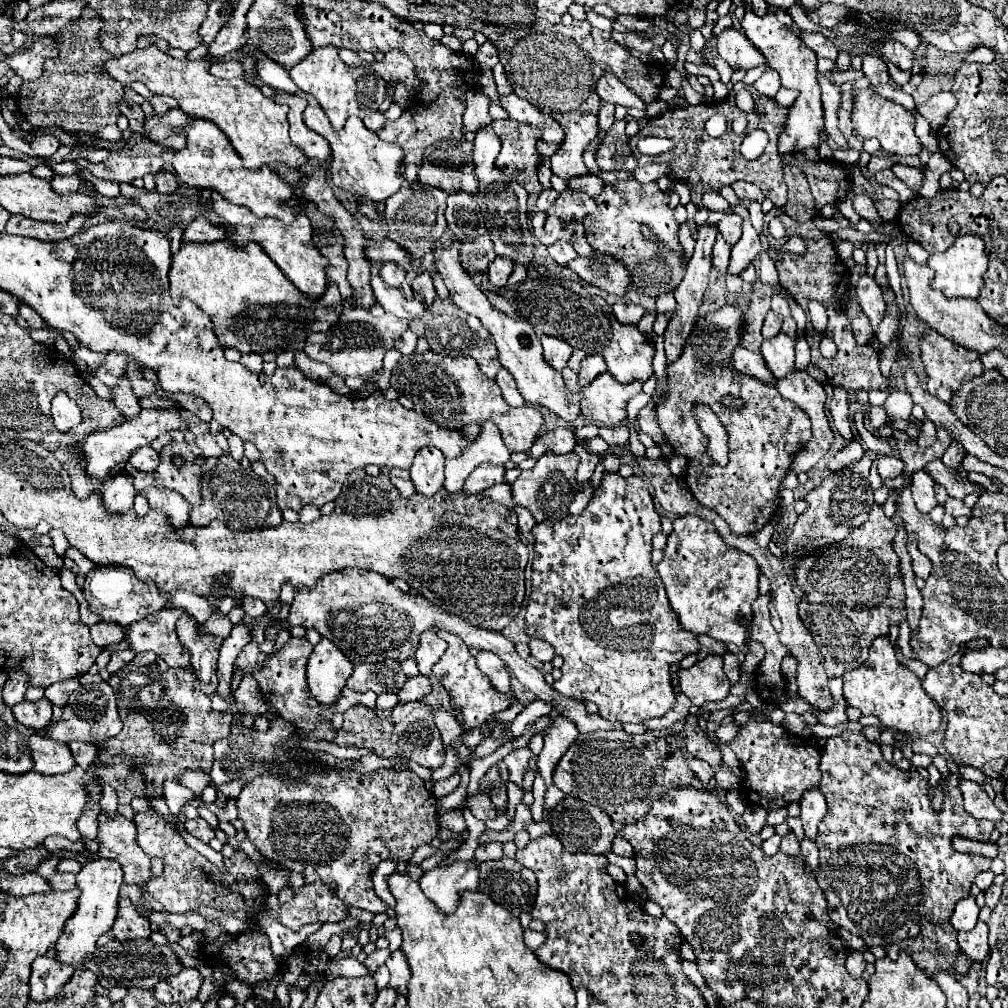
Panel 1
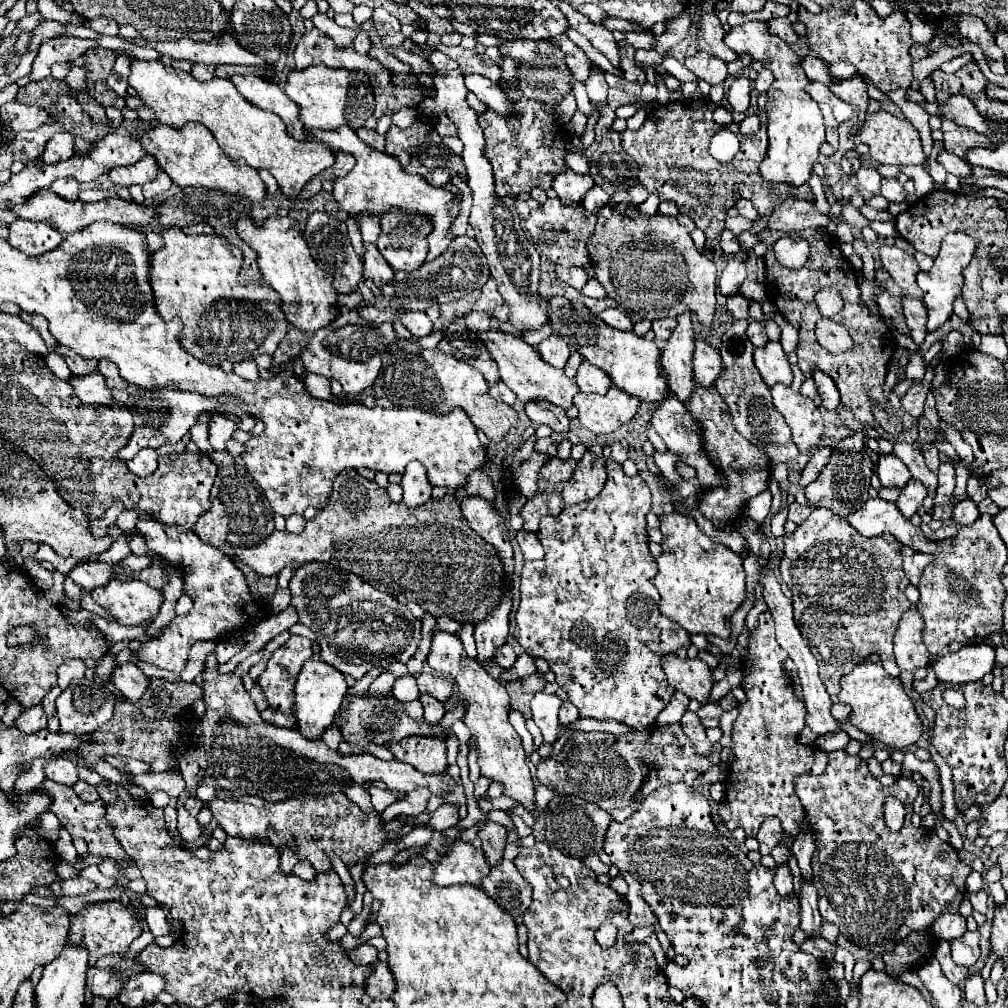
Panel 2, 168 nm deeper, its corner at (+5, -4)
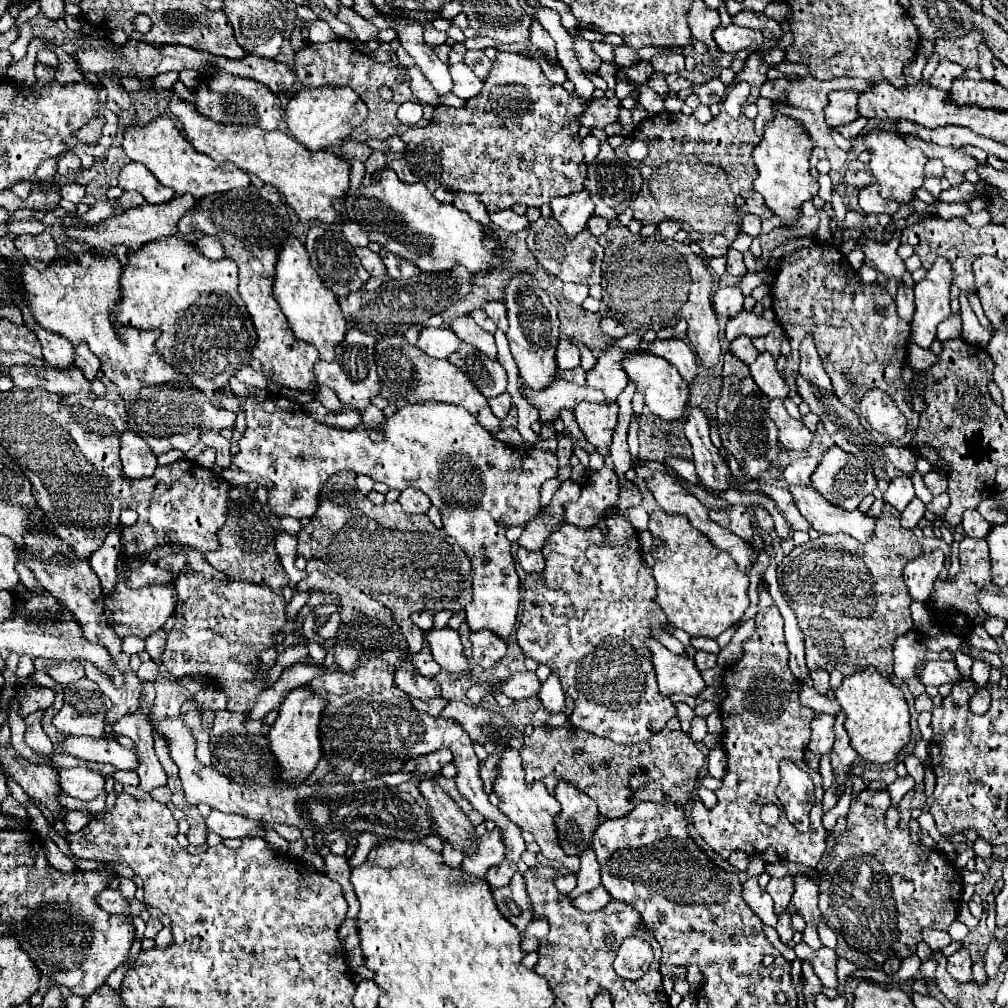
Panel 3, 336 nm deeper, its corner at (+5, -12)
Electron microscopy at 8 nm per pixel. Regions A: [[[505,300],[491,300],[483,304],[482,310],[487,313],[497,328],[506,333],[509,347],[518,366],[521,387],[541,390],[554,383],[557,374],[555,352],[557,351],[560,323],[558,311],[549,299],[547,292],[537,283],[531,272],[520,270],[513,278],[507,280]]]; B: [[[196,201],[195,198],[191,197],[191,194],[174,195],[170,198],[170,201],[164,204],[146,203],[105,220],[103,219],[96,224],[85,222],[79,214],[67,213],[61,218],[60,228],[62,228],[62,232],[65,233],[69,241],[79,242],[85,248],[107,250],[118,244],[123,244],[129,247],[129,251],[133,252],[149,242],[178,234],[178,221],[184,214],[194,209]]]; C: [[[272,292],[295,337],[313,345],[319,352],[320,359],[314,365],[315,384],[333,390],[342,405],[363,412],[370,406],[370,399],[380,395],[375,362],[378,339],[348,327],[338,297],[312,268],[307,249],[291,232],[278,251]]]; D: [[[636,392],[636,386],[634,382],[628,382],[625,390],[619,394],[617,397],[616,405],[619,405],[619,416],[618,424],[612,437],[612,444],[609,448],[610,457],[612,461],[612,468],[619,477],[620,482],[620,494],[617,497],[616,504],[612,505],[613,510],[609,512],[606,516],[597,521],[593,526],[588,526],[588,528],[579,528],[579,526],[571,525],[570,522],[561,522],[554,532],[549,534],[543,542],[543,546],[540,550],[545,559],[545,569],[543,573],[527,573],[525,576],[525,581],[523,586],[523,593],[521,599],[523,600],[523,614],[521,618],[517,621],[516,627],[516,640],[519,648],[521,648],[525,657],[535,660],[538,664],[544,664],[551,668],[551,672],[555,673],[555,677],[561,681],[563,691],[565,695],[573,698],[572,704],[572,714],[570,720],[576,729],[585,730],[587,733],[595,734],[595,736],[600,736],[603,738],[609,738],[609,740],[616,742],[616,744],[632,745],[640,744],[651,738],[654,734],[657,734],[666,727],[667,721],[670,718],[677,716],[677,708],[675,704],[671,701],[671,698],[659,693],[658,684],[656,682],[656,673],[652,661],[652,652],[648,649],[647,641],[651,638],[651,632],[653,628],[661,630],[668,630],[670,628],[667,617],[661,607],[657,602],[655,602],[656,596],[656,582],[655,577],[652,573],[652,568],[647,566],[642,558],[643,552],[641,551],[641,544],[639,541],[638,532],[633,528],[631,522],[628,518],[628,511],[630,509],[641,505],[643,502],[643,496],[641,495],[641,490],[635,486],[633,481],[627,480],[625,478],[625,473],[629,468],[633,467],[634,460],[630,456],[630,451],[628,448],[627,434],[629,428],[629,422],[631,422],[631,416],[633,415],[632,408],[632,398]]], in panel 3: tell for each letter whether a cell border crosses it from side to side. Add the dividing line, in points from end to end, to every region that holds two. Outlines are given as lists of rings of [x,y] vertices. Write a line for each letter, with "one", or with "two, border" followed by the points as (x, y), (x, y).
A: two, border (504, 301), (507, 318), (506, 332)
B: one
C: two, border (348, 327), (342, 339), (333, 349), (333, 358), (330, 361), (320, 359)
D: one

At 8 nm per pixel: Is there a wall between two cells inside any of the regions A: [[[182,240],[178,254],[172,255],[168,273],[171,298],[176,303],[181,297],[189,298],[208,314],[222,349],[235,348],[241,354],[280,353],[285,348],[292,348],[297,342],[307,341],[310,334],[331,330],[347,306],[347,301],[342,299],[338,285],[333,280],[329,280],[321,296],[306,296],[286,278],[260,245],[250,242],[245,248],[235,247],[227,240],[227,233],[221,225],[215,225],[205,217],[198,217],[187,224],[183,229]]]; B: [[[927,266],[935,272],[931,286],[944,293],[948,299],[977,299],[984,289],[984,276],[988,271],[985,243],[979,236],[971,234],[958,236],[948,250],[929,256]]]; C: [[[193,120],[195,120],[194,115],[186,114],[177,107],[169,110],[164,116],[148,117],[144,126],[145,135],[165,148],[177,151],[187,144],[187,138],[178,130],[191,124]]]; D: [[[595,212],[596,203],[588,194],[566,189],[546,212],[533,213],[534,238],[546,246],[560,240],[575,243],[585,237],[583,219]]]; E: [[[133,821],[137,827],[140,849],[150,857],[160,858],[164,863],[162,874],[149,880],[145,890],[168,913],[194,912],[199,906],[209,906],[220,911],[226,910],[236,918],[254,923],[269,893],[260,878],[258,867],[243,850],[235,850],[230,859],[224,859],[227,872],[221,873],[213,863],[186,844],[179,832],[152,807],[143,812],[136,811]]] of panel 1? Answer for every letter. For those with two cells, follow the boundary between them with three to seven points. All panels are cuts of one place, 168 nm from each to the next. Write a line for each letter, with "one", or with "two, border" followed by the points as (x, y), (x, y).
A: two, border (226, 239), (219, 239), (210, 243), (185, 243), (182, 241)
B: one
C: one
D: one
E: one

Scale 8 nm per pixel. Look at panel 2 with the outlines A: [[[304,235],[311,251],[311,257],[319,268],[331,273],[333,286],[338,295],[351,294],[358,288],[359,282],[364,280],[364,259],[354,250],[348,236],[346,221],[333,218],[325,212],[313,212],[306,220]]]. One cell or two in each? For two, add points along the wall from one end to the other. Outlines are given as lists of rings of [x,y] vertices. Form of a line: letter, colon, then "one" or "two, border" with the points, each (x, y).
A: one

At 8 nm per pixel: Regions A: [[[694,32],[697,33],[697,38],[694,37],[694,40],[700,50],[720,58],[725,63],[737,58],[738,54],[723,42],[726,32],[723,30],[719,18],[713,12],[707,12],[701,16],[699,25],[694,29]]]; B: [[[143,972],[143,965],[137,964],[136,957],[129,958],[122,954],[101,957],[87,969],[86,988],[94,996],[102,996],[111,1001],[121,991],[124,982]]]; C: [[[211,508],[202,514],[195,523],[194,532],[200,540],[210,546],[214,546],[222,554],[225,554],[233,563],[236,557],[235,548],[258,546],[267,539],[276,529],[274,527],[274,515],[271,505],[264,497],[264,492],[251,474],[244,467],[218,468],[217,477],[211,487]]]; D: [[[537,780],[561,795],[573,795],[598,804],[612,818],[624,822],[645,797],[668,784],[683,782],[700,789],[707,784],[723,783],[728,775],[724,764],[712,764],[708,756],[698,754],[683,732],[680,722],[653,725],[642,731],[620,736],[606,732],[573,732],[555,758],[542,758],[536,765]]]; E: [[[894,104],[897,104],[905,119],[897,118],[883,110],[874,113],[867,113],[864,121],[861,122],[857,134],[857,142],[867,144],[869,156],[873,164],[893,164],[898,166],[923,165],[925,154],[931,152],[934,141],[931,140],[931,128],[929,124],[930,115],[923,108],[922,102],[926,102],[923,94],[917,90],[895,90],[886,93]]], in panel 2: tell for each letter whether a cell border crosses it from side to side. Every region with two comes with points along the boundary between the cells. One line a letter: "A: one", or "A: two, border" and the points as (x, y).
A: one
B: one
C: one
D: one
E: two, border (905, 119), (908, 120), (918, 133), (921, 147), (925, 153)

